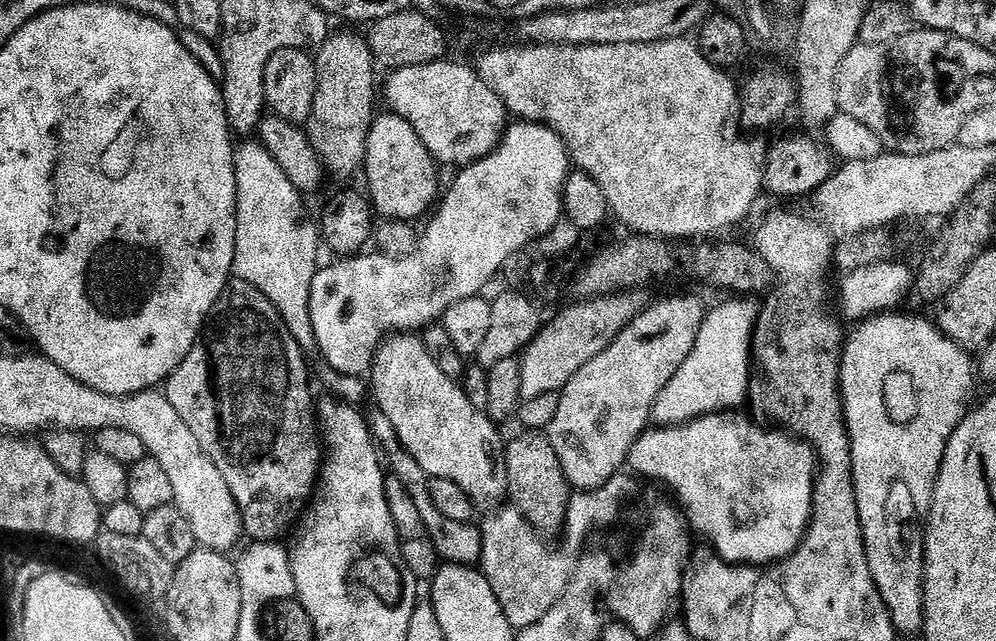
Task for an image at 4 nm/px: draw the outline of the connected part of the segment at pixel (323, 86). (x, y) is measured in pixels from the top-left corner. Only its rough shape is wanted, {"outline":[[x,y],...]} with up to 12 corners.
{"outline":[[329,35],[306,121],[321,165],[365,167],[376,108],[372,48]]}

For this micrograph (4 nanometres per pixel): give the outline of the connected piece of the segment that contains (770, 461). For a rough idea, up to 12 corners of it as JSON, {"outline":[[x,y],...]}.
{"outline":[[736,410],[652,426],[627,467],[727,564],[792,555],[810,444]]}

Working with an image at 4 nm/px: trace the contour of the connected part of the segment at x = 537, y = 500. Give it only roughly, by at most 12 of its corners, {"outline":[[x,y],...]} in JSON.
{"outline":[[547,435],[502,448],[506,496],[537,532],[563,525],[570,485]]}

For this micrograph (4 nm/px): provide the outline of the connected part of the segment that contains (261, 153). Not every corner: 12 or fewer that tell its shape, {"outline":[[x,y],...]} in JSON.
{"outline":[[259,143],[234,152],[232,271],[315,353],[322,252],[305,197]]}

